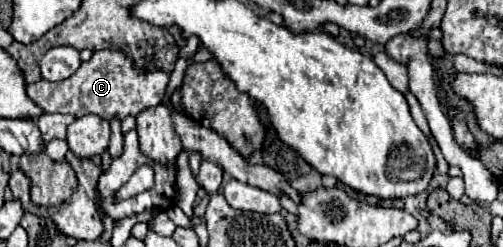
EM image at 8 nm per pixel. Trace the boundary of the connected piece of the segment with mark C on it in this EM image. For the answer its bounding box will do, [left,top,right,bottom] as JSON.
[27,50,169,120]

